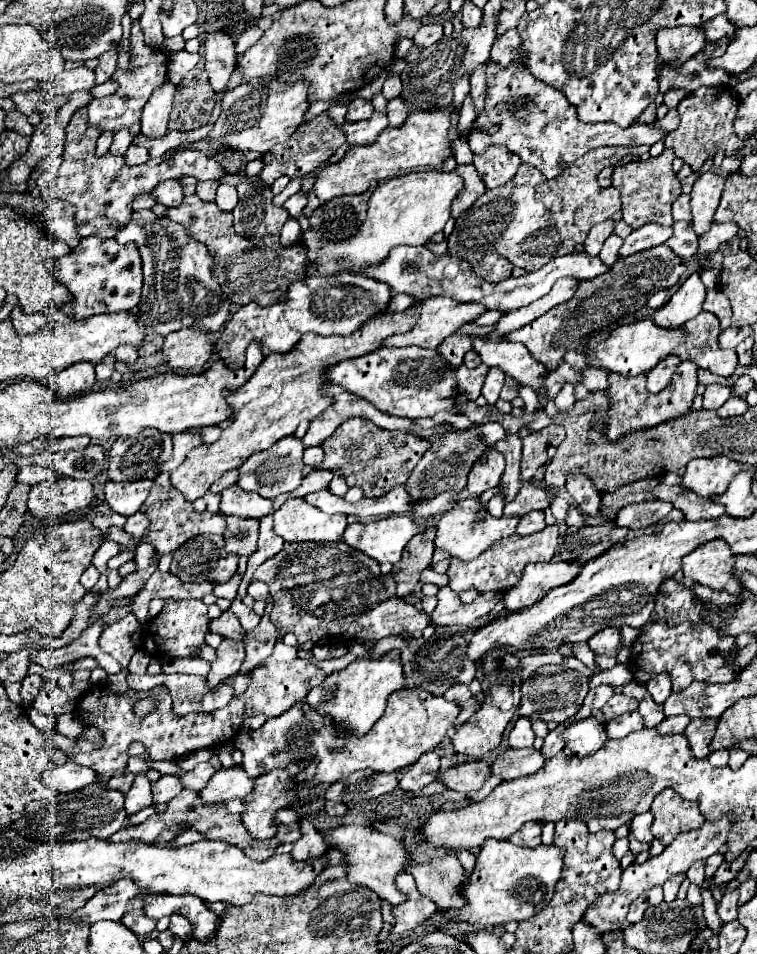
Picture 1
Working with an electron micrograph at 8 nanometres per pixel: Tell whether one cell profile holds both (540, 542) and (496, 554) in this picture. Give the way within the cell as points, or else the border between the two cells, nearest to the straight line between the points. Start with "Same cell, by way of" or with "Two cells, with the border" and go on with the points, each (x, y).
Same cell, by way of (518, 545)

